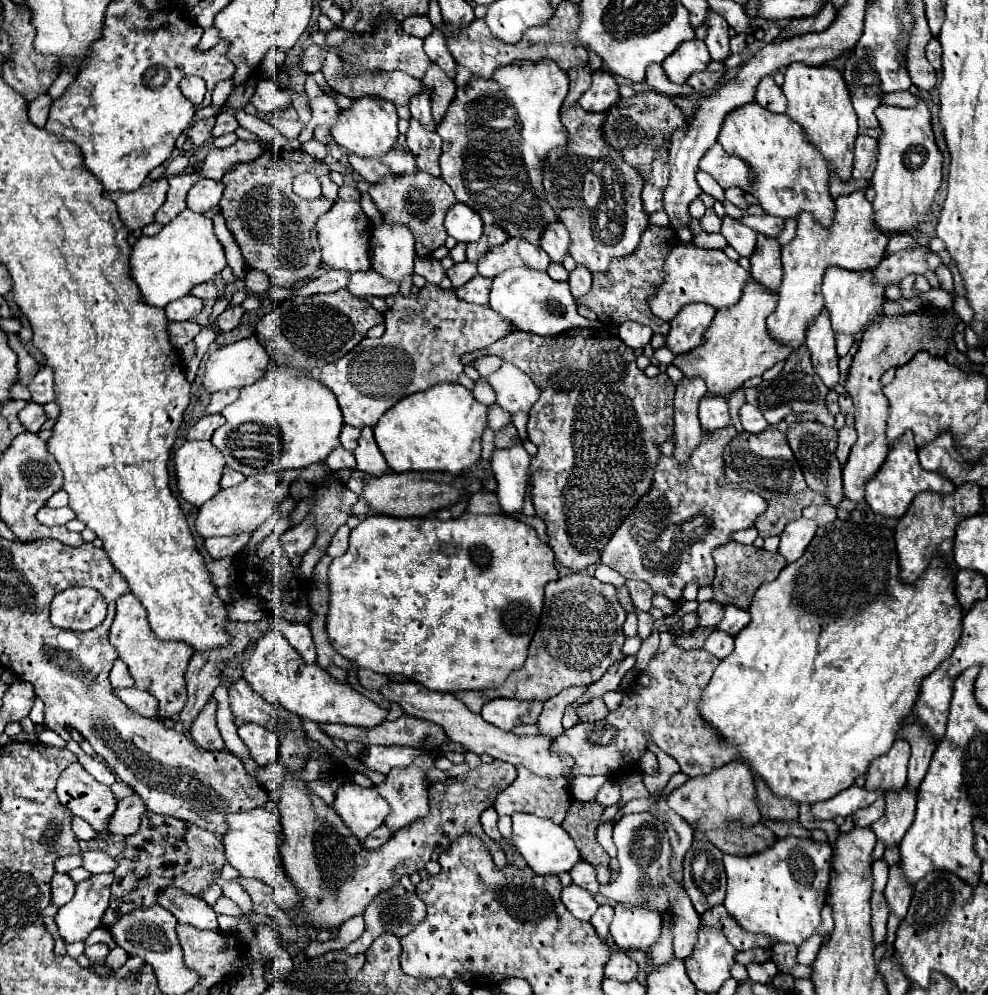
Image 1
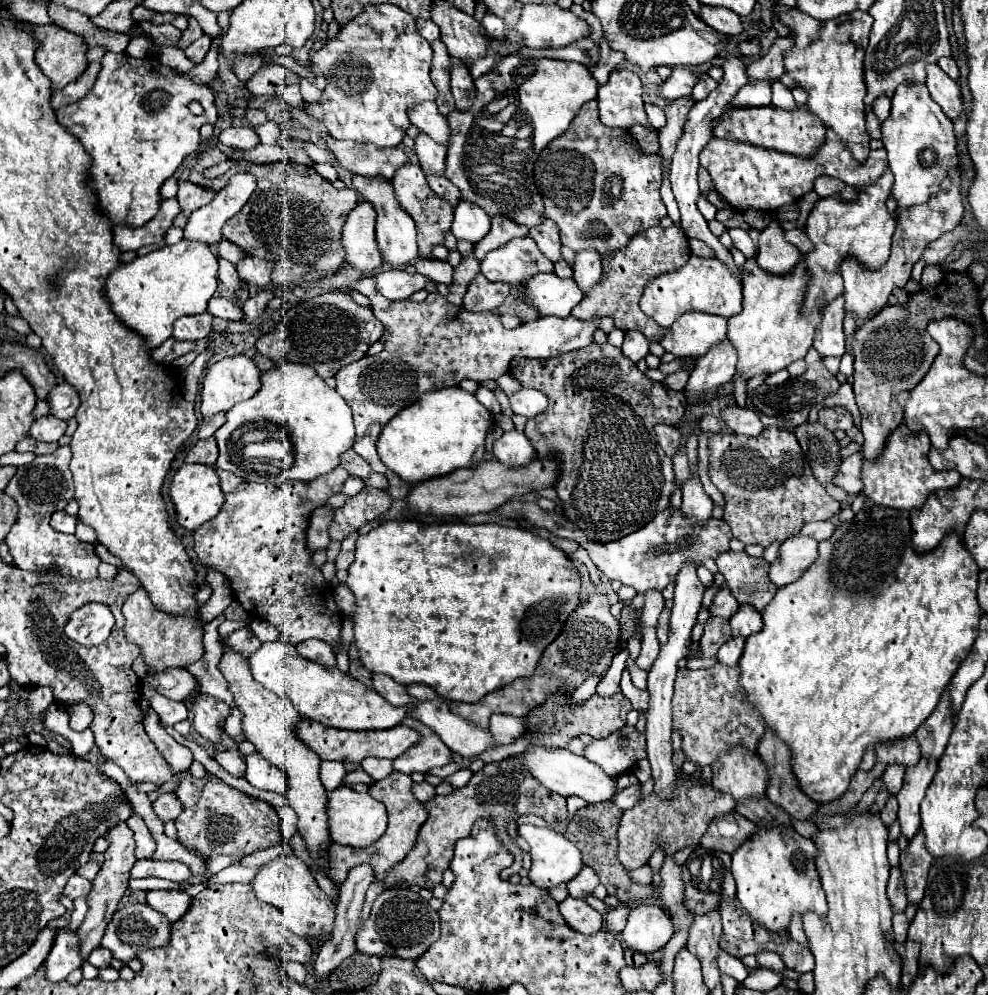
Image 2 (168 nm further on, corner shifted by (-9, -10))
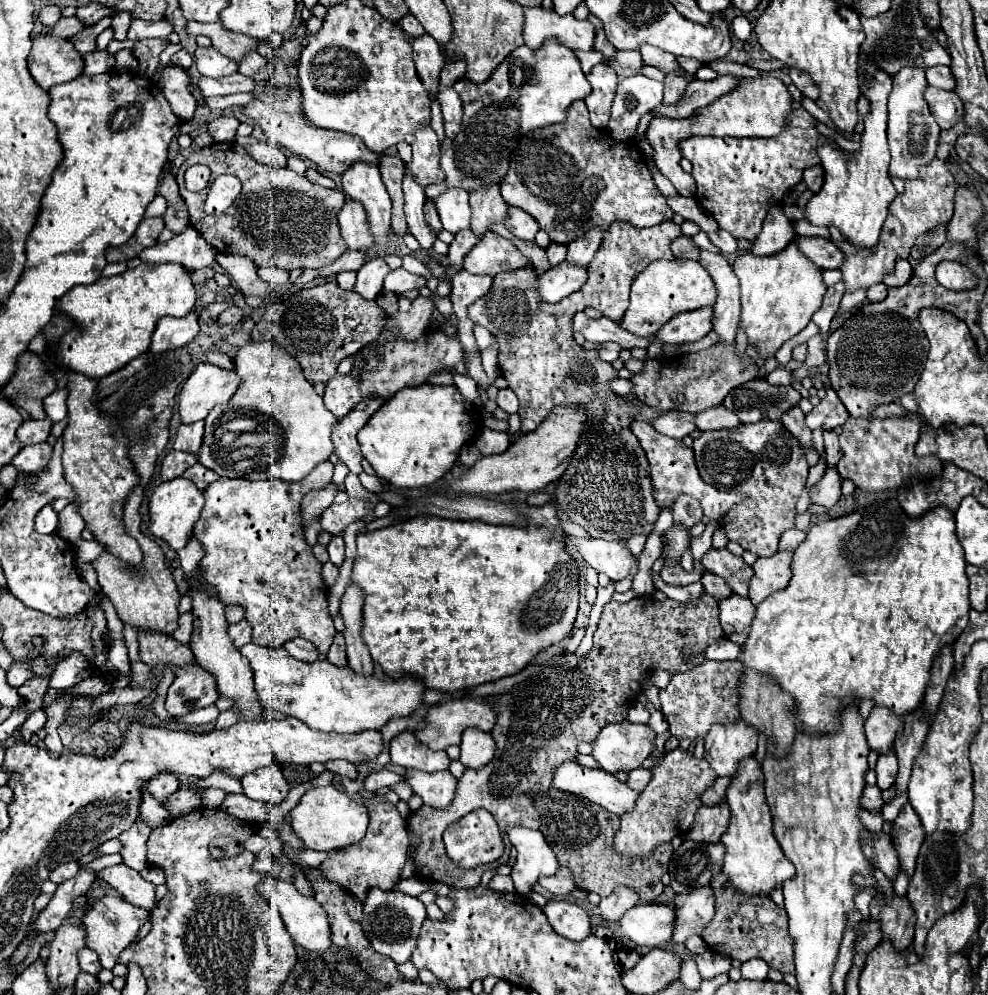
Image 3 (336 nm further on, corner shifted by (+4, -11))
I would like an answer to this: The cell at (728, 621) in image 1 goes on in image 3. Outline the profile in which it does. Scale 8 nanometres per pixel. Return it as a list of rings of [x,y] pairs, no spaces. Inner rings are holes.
[[[731,595],[719,603],[719,621],[725,631],[725,637],[737,645],[743,645],[749,629],[751,619],[755,617],[755,605],[739,595]]]

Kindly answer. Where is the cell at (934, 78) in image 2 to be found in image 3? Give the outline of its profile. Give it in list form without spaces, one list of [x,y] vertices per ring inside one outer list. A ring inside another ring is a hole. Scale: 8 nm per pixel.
[[[929,85],[925,89],[925,101],[929,103],[929,109],[941,129],[951,129],[963,115],[963,103],[955,91],[945,91]]]

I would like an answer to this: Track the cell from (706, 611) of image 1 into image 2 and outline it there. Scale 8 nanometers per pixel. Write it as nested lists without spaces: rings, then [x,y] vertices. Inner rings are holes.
[[[726,584],[720,586],[720,590],[716,592],[714,600],[712,600],[712,606],[710,606],[710,614],[712,616],[722,616],[722,618],[730,618],[736,610],[738,610],[738,600],[732,596],[730,588]]]

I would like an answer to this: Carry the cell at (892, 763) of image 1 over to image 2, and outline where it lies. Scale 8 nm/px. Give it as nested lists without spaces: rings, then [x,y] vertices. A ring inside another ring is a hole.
[[[906,736],[906,738],[898,738],[896,742],[878,742],[876,746],[876,756],[880,762],[884,762],[886,766],[892,764],[902,764],[902,766],[912,766],[914,762],[918,762],[920,756],[920,746],[916,736]]]

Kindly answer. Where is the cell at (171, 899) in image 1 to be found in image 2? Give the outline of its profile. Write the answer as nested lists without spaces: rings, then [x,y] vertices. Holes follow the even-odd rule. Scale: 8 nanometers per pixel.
[[[148,890],[146,904],[162,912],[170,922],[176,922],[188,910],[190,898],[186,892],[180,892],[180,890]]]

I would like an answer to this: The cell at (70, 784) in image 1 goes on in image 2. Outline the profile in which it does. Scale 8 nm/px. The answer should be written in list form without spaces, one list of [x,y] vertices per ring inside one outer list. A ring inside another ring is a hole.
[[[126,824],[116,826],[114,830],[110,830],[110,834],[106,836],[106,840],[110,842],[110,848],[104,852],[104,864],[102,864],[100,872],[96,874],[96,878],[92,880],[90,894],[86,896],[86,900],[88,900],[88,912],[86,912],[82,924],[78,926],[78,932],[76,932],[78,938],[80,938],[80,956],[82,956],[84,962],[88,960],[90,952],[100,946],[100,940],[102,940],[102,936],[104,936],[104,930],[106,930],[106,926],[108,926],[112,914],[116,912],[120,898],[124,896],[124,892],[126,892],[126,888],[128,888],[128,874],[130,874],[130,868],[132,868],[134,862],[136,862],[132,830],[130,830]]]

